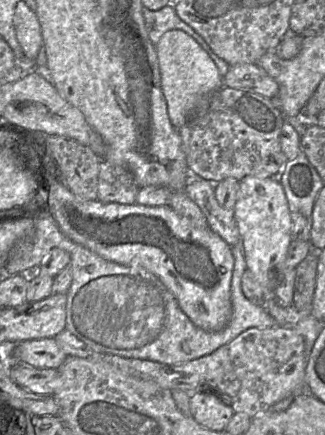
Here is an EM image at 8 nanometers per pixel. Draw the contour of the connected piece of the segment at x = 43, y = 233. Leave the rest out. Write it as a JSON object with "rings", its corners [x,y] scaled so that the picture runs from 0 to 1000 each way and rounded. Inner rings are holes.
{"rings":[[[591,400],[566,441],[612,474],[643,524],[698,561],[738,572],[732,593],[720,595],[711,641],[714,724],[695,749],[671,761],[631,761],[600,749],[557,713],[535,678],[471,628],[434,614],[385,611],[323,598],[271,570],[225,556],[191,536],[154,490],[108,506],[86,616],[117,614],[132,591],[166,570],[194,572],[215,584],[225,646],[203,674],[203,756],[286,805],[542,839],[652,811],[763,754],[852,749],[846,733],[812,706],[766,692],[745,671],[742,639],[760,611],[720,483],[698,483],[674,471],[652,418],[597,409]]]}

